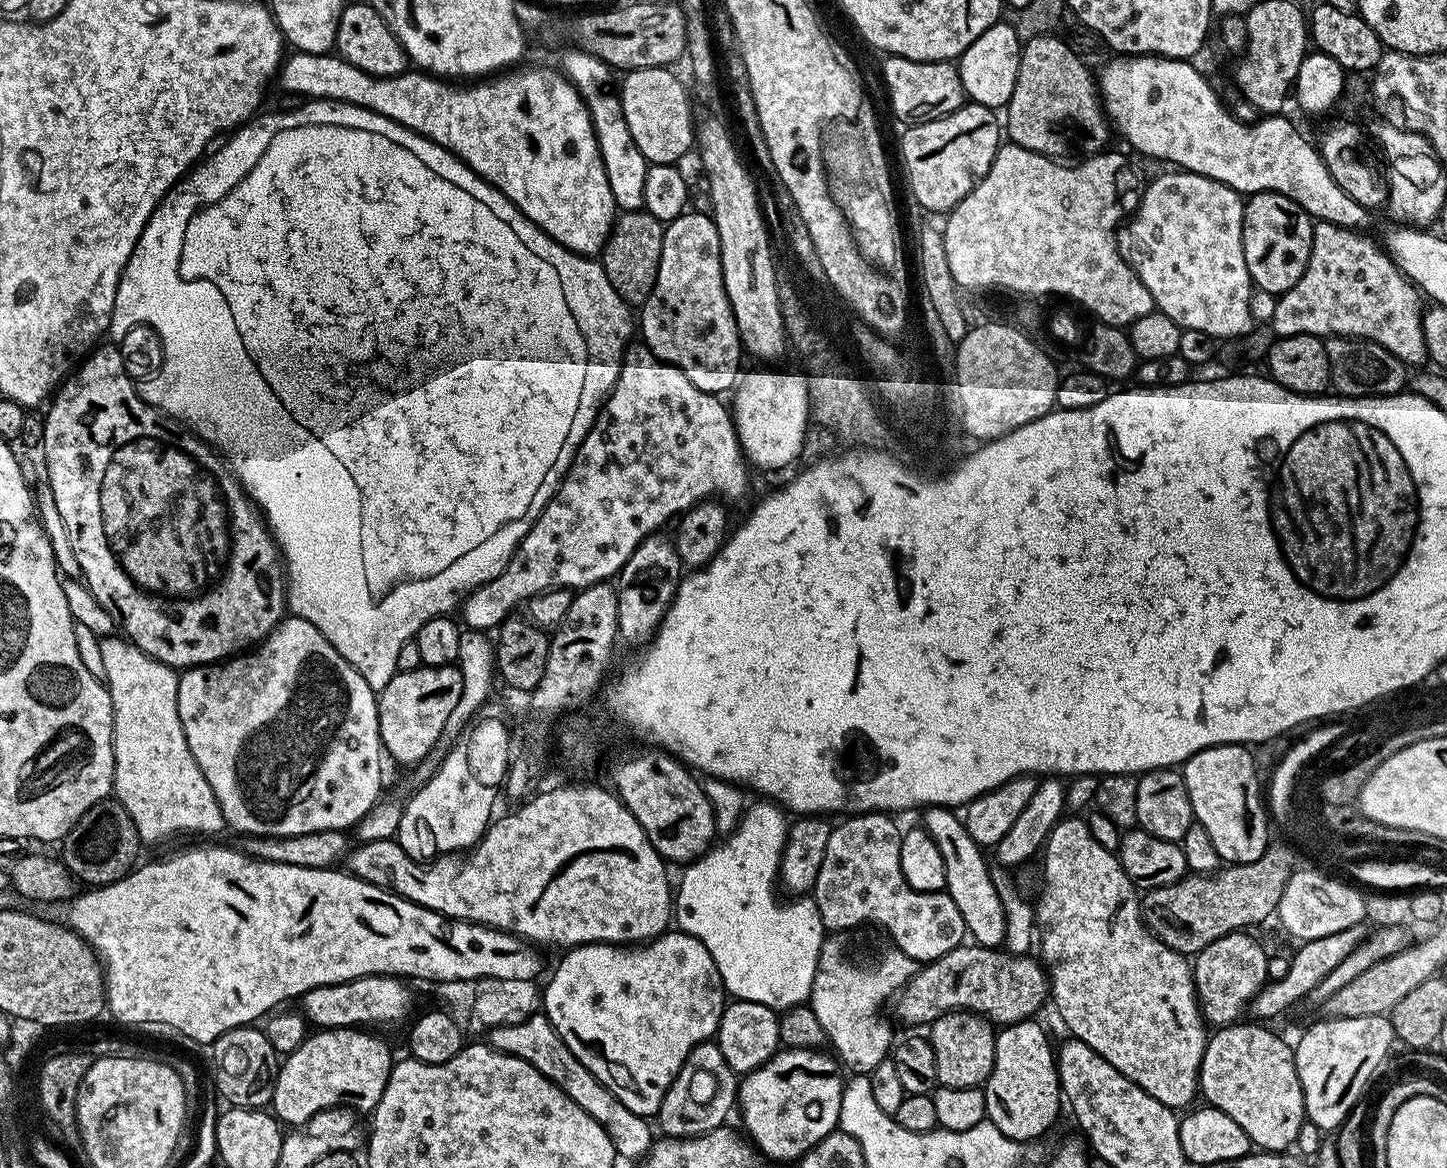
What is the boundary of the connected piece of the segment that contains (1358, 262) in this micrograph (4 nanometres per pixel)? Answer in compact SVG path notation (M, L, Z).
M1323 222L1317 223L1312 229L1312 249L1310 250L1310 258L1306 270L1302 274L1302 278L1298 278L1298 282L1288 292L1283 293L1275 301L1276 304L1272 308L1272 321L1270 327L1277 337L1293 336L1294 334L1310 334L1311 336L1319 336L1327 338L1329 336L1355 336L1358 340L1373 340L1382 346L1386 346L1386 350L1390 350L1390 354L1394 354L1394 358L1398 358L1406 366L1412 364L1425 363L1428 360L1428 351L1426 350L1426 342L1424 341L1424 325L1422 323L1422 307L1420 308L1420 300L1422 301L1422 293L1403 272L1400 267L1392 261L1391 256L1383 247L1380 248L1372 240L1367 240L1364 236L1359 236L1359 231L1351 228L1339 228L1333 224Z

